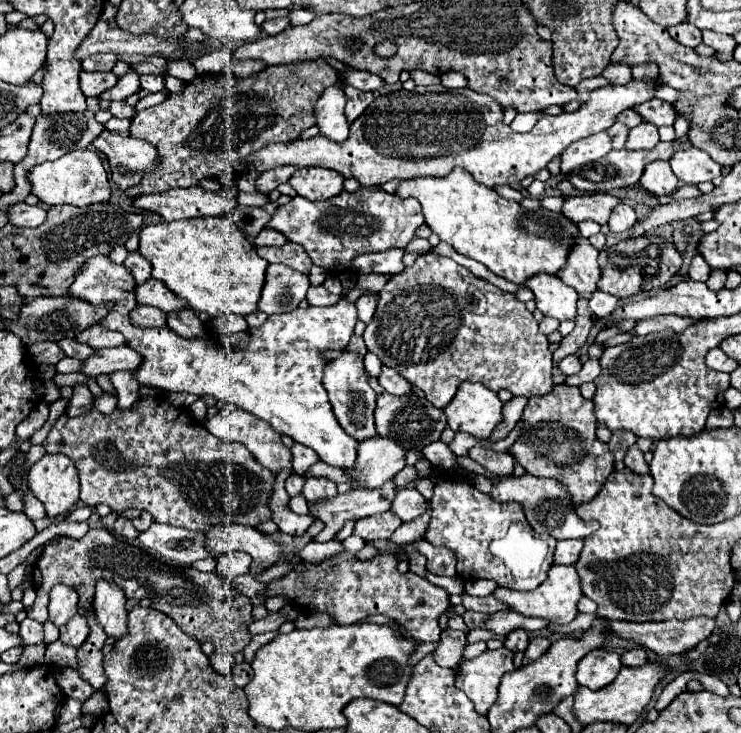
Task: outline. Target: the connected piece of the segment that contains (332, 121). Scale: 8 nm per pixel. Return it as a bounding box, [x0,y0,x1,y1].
[315,86,349,142]

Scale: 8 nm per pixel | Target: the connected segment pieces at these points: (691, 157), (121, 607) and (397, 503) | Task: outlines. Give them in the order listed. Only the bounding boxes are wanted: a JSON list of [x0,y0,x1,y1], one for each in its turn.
[[669,148,721,184],[93,580,129,640],[391,488,427,522]]

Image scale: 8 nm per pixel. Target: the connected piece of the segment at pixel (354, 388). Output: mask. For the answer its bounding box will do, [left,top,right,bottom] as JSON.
[323,352,375,442]

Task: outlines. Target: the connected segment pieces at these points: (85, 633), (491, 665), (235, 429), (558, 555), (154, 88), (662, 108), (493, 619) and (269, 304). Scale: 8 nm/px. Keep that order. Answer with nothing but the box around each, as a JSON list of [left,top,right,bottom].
[[59,614,89,648],[455,646,513,714],[205,404,293,476],[553,540,583,564],[141,76,165,92],[633,98,677,126],[485,610,545,636],[259,264,309,314]]

